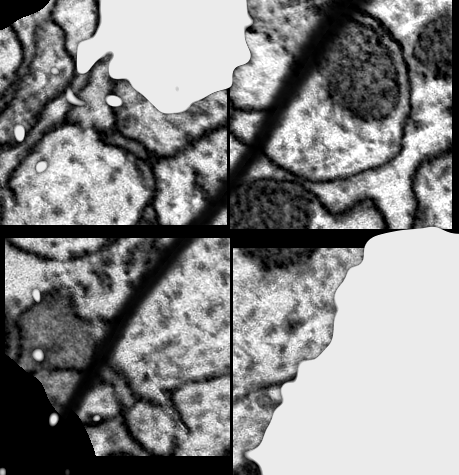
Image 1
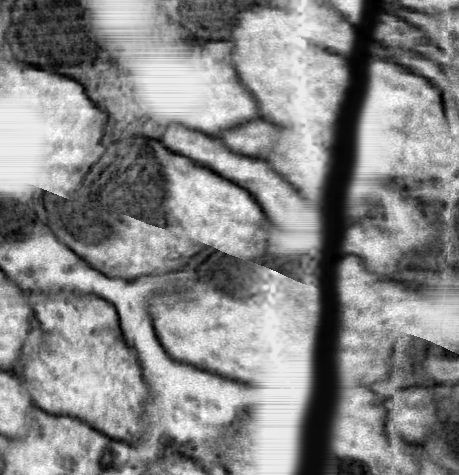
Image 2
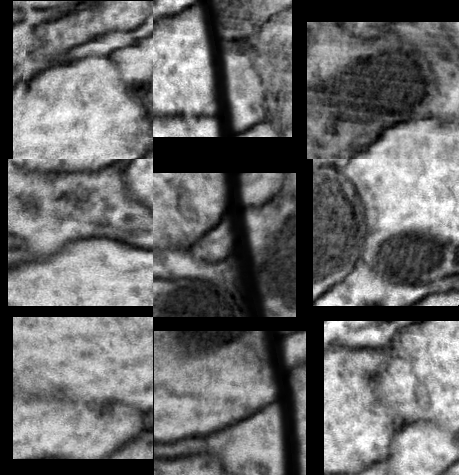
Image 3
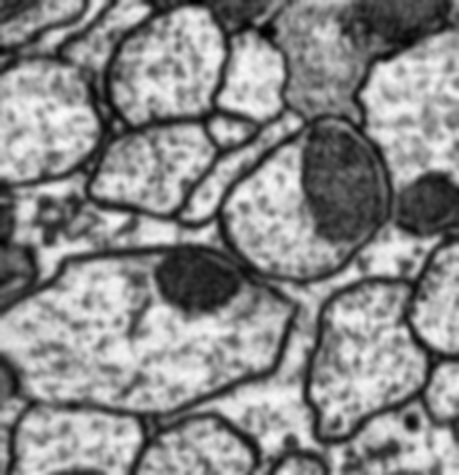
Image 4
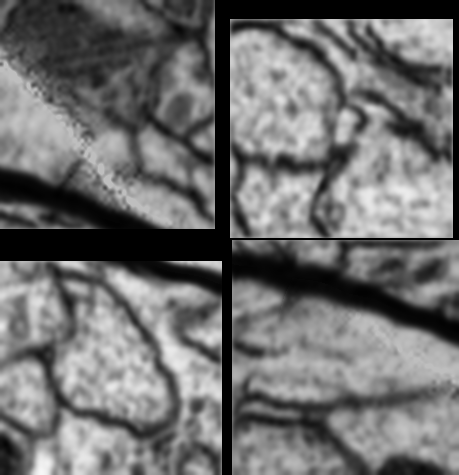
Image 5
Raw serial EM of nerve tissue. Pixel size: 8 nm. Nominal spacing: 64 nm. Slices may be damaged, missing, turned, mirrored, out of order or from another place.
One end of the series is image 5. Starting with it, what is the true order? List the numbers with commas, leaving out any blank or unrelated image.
5, 3, 1, 2, 4

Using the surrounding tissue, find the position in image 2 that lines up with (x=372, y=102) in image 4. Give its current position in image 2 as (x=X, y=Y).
(x=78, y=122)

